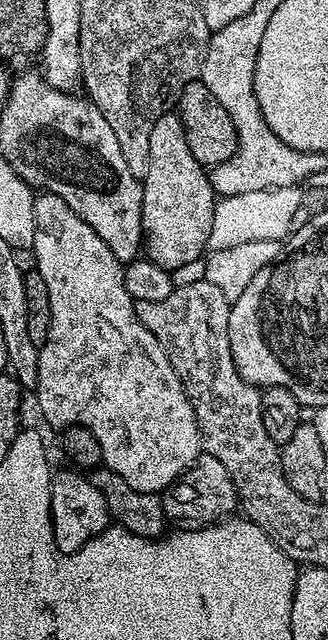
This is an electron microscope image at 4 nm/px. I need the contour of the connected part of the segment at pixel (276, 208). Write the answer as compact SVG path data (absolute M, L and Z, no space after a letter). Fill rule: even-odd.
M287 186L277 190L262 192L242 192L242 196L220 198L214 208L214 224L210 224L208 250L231 248L254 240L274 240L280 242L292 234L290 220L302 199L300 186Z

